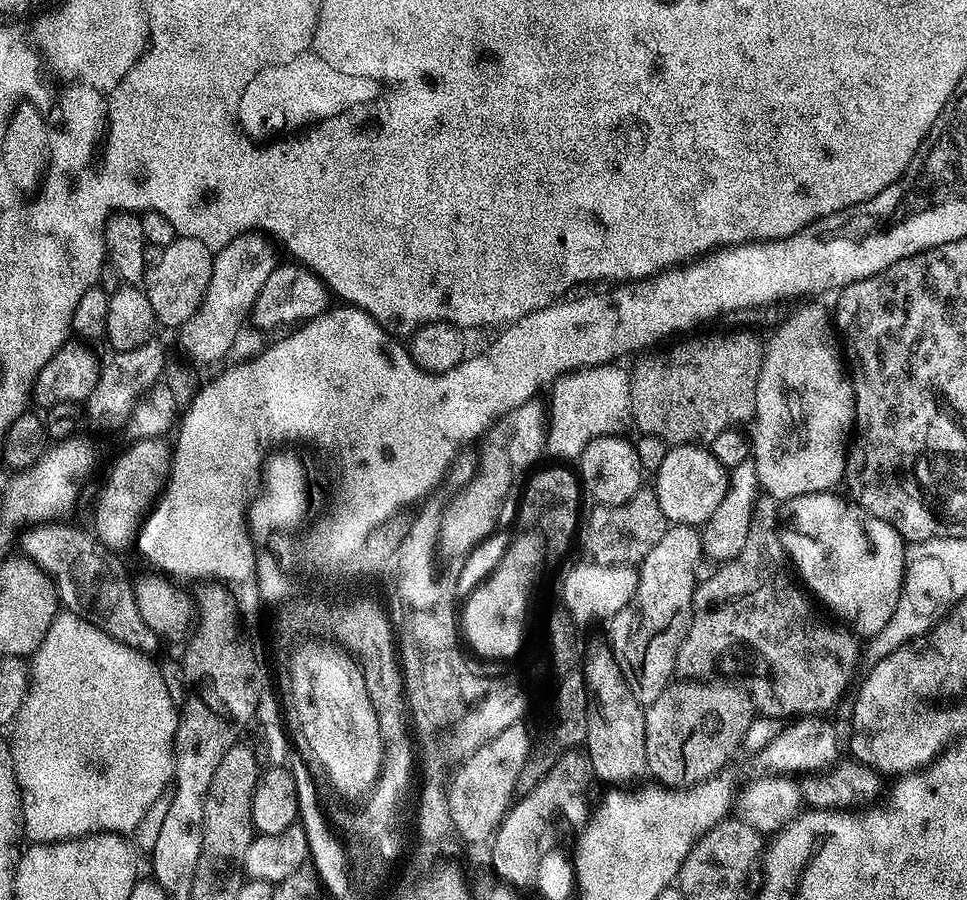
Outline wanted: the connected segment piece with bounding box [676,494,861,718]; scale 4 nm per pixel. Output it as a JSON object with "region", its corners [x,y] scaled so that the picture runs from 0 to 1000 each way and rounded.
{"region":[[[793,549],[787,550],[782,557],[776,593],[771,598],[771,607],[767,607],[767,616],[758,622],[748,623],[737,640],[729,644],[727,641],[721,648],[716,690],[703,719],[699,741],[706,746],[708,742],[711,746],[708,748],[717,756],[736,753],[739,747],[746,747],[749,750],[746,752],[764,758],[785,794],[787,791],[790,796],[830,798],[856,793],[876,771],[881,754],[882,760],[886,754],[890,712],[886,703],[872,692],[860,691],[860,694],[856,694],[852,690],[853,681],[825,643],[819,623],[815,621],[815,612],[807,601],[808,564],[808,557]]]}

